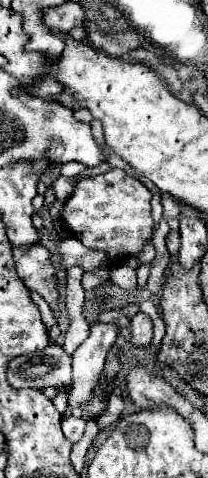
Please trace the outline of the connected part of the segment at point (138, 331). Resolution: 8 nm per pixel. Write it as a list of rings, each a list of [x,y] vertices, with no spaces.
[[[137,314],[131,318],[131,342],[133,346],[147,346],[153,338],[153,322],[147,314]]]

